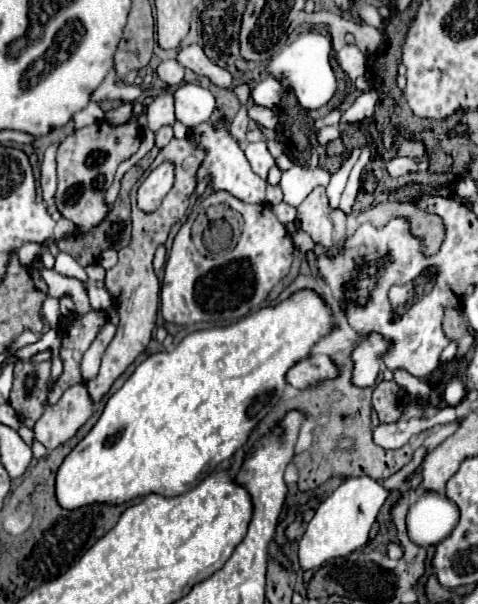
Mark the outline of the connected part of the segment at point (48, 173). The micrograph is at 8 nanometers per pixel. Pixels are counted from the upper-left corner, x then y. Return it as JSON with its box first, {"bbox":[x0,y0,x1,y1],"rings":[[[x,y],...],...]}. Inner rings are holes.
{"bbox":[42,143,58,205],"rings":[[[52,143],[42,159],[42,195],[46,205],[54,205],[54,193],[56,193],[56,151],[58,151],[58,143]]]}

